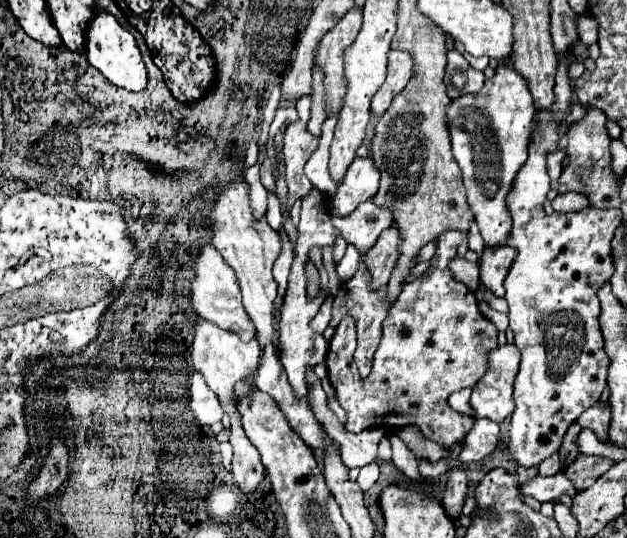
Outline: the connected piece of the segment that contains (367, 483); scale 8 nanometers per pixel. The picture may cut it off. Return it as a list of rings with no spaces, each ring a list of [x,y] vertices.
[[[373,463],[373,465],[367,465],[367,467],[361,467],[361,473],[357,477],[357,483],[363,491],[367,491],[375,481],[379,479],[379,465]]]

